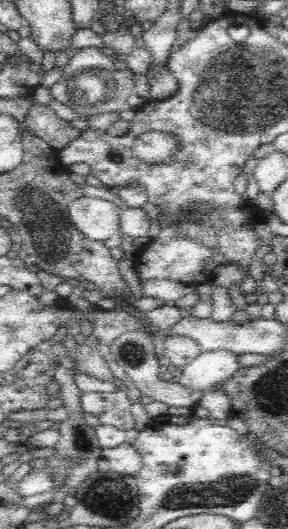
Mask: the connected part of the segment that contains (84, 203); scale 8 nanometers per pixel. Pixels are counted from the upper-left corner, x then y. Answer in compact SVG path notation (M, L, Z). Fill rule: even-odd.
M80 197L68 209L70 222L86 237L104 242L119 233L119 209L106 199Z

